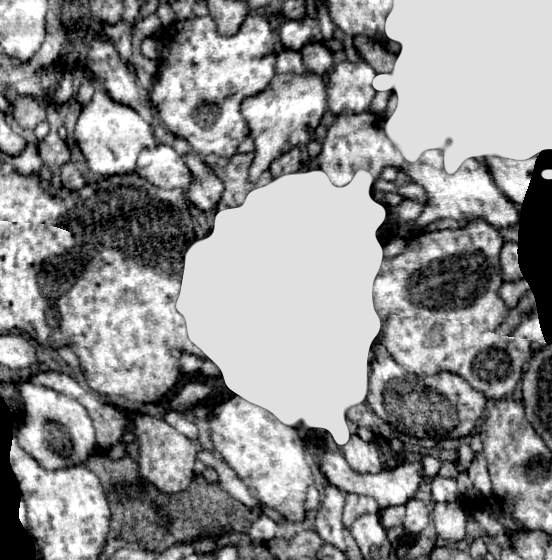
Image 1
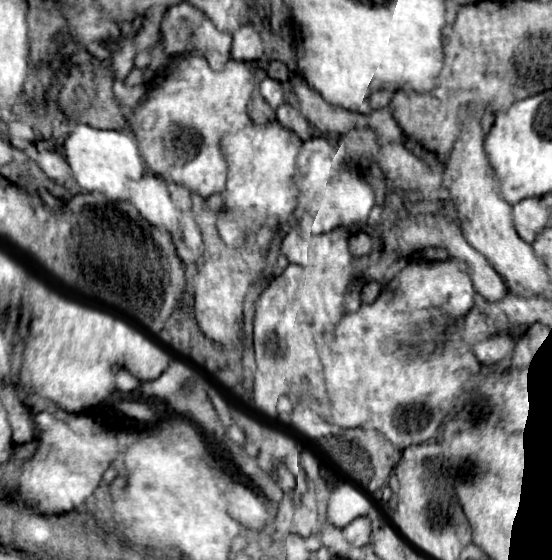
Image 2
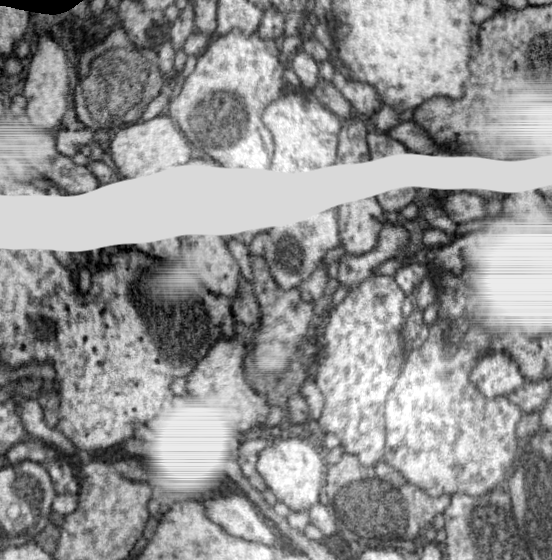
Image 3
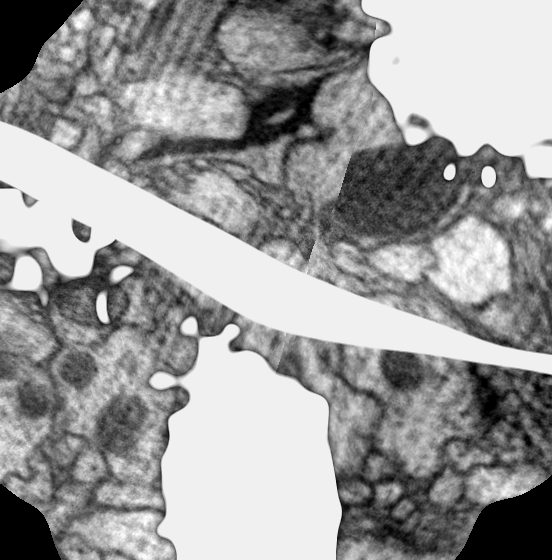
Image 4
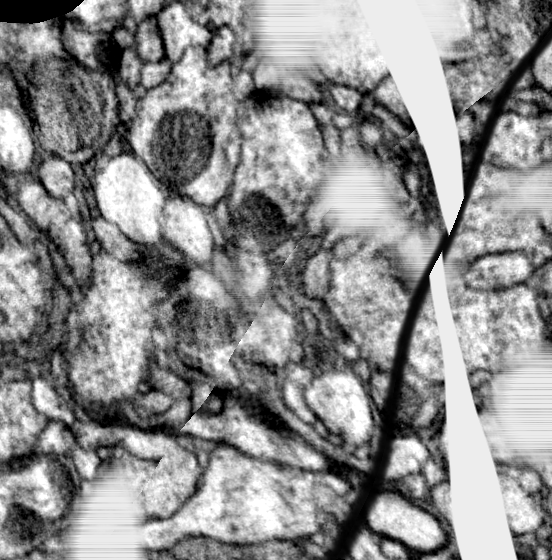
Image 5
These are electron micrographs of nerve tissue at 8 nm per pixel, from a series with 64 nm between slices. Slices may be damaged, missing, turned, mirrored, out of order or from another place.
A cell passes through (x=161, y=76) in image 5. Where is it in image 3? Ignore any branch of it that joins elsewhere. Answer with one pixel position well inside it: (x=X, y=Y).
(x=195, y=45)

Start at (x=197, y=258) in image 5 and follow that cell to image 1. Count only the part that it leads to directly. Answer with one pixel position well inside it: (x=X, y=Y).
(x=161, y=165)

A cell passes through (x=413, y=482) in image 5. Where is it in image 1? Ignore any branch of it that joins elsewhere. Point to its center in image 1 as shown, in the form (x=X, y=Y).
(x=417, y=518)

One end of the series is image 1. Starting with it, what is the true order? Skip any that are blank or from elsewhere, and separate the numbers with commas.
1, 4, 2, 3, 5

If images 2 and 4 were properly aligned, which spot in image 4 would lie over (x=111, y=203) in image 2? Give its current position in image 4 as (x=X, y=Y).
(x=429, y=226)

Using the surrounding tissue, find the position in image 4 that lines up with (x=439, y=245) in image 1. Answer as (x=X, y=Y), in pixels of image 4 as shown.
(x=151, y=440)

